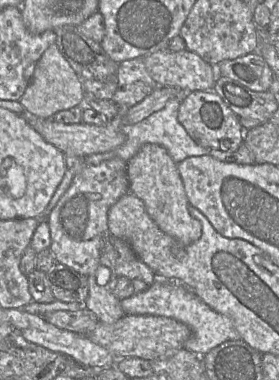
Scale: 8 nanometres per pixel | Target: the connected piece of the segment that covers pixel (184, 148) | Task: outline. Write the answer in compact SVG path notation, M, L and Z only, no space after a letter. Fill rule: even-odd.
M171 99L162 109L153 113L143 121L132 126L124 125L122 130L125 133L126 140L123 145L112 150L116 155L115 158L120 158L128 162L145 144L157 144L164 147L177 164L189 157L208 155L210 150L196 144L187 134L184 127L179 123L178 110L180 104L181 100Z

